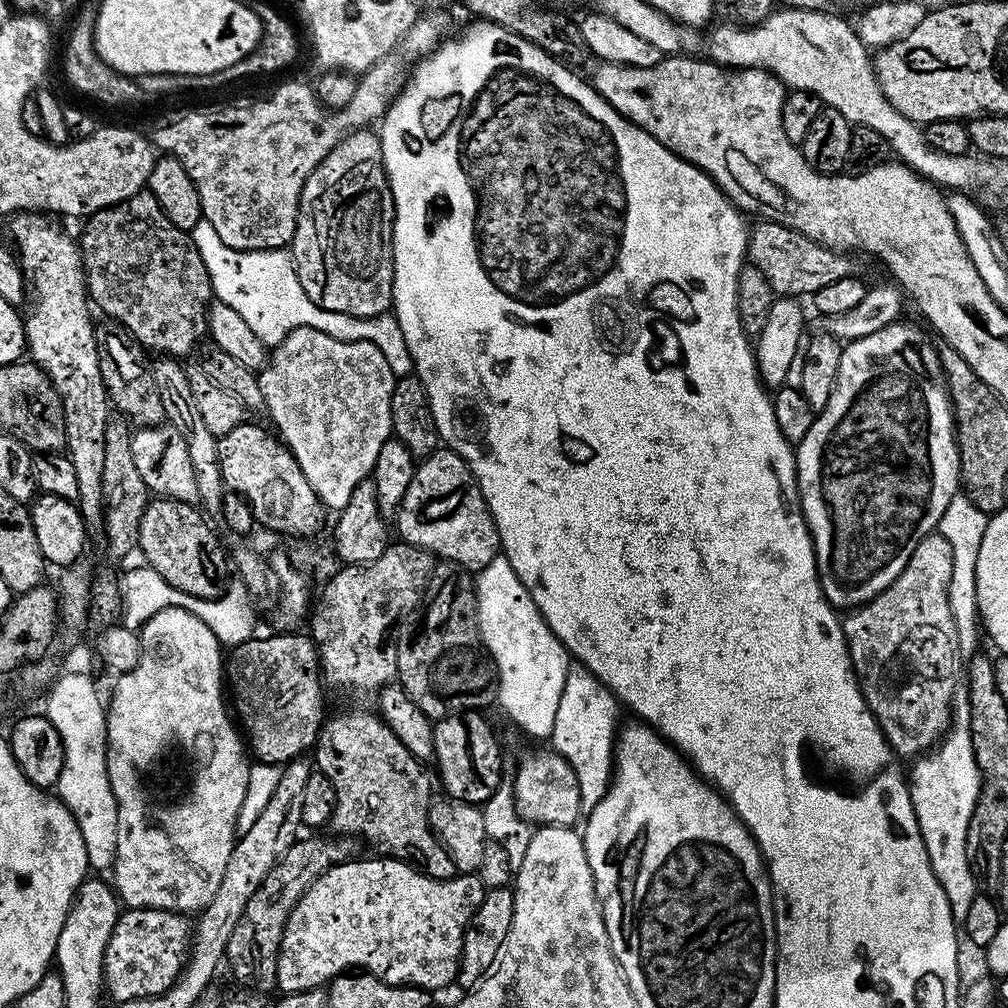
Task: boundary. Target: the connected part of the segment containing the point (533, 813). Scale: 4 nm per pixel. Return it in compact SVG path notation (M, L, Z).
M551 749L538 750L526 755L520 762L515 776L514 786L515 808L519 817L531 824L542 826L573 825L581 813L579 786L572 767Z

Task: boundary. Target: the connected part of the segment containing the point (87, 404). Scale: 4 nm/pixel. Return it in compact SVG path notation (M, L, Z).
M23 210L15 213L7 221L8 228L12 231L12 240L16 243L15 251L18 253L18 263L20 269L23 272L25 281L30 285L30 302L32 298L32 309L28 314L23 317L24 319L24 339L26 341L26 352L30 357L31 363L36 364L45 372L50 378L50 382L54 386L54 390L60 396L60 405L64 408L64 439L63 443L66 445L66 455L70 458L70 462L74 466L74 474L78 474L78 507L80 510L80 516L84 519L85 529L92 530L92 528L98 528L98 530L104 528L104 509L106 507L106 501L103 496L102 488L102 468L105 465L105 433L108 421L110 419L110 401L108 399L108 391L104 385L104 379L102 378L102 370L100 369L100 350L98 347L98 335L92 329L92 316L88 313L90 309L90 297L88 295L88 286L84 283L84 257L80 255L80 246L75 239L72 240L55 224L53 217L48 214L41 214L36 210Z

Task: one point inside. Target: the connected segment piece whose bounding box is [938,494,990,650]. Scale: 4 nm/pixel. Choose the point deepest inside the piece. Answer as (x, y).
(963, 524)

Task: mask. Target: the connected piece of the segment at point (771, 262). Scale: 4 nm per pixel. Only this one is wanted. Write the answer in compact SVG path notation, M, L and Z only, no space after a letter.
M763 222L752 224L750 228L750 262L762 274L766 274L766 282L770 282L773 293L780 296L811 297L822 286L830 286L830 282L838 282L838 278L846 278L857 270L849 253L837 251L812 240L806 234L787 228L784 224Z

